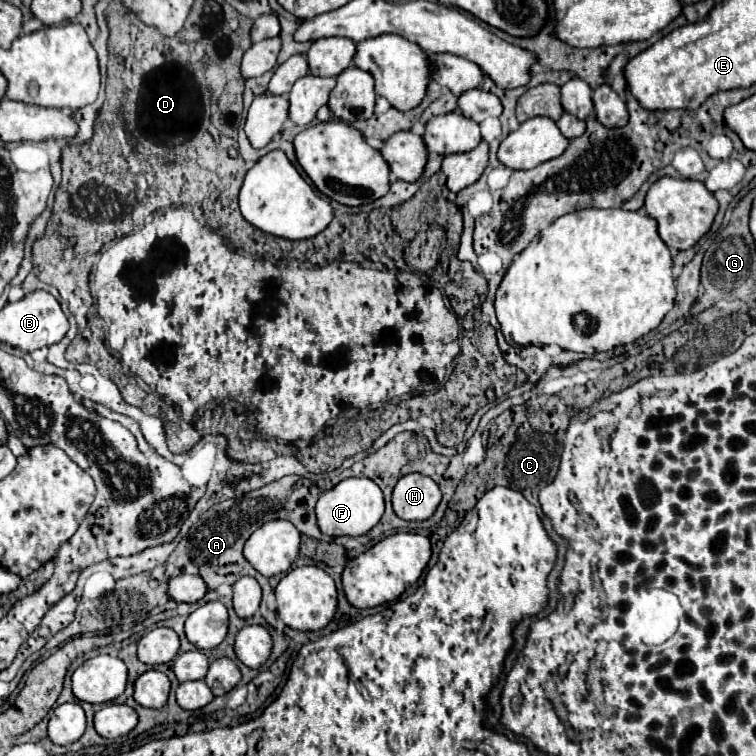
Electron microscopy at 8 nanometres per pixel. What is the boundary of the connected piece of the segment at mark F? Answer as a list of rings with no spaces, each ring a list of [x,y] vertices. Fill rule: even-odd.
[[[348,477],[342,479],[338,485],[332,489],[324,491],[316,503],[316,517],[318,517],[318,527],[324,535],[330,537],[340,537],[340,535],[366,535],[382,517],[384,513],[384,497],[380,487],[368,479],[368,477]]]

